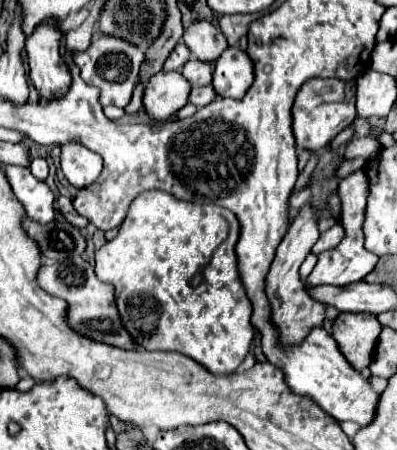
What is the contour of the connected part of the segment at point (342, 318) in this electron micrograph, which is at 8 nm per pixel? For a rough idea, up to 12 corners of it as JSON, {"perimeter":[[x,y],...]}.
{"perimeter":[[339,314],[333,338],[355,370],[371,364],[381,324]]}

